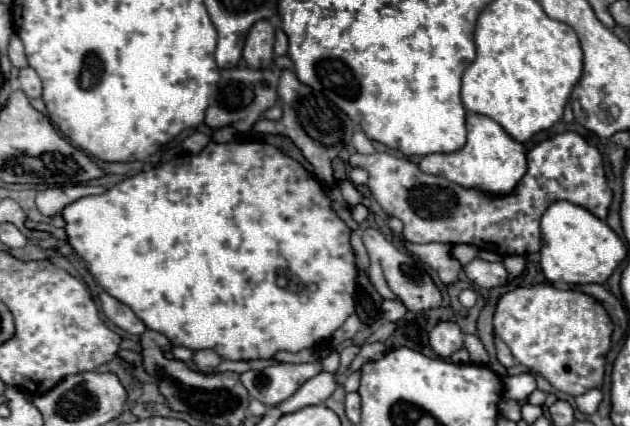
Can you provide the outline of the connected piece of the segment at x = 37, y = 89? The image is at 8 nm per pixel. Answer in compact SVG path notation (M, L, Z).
M32 68L20 70L18 80L20 80L20 88L24 90L24 94L28 98L40 98L40 94L42 94L42 82L40 82L38 74Z

